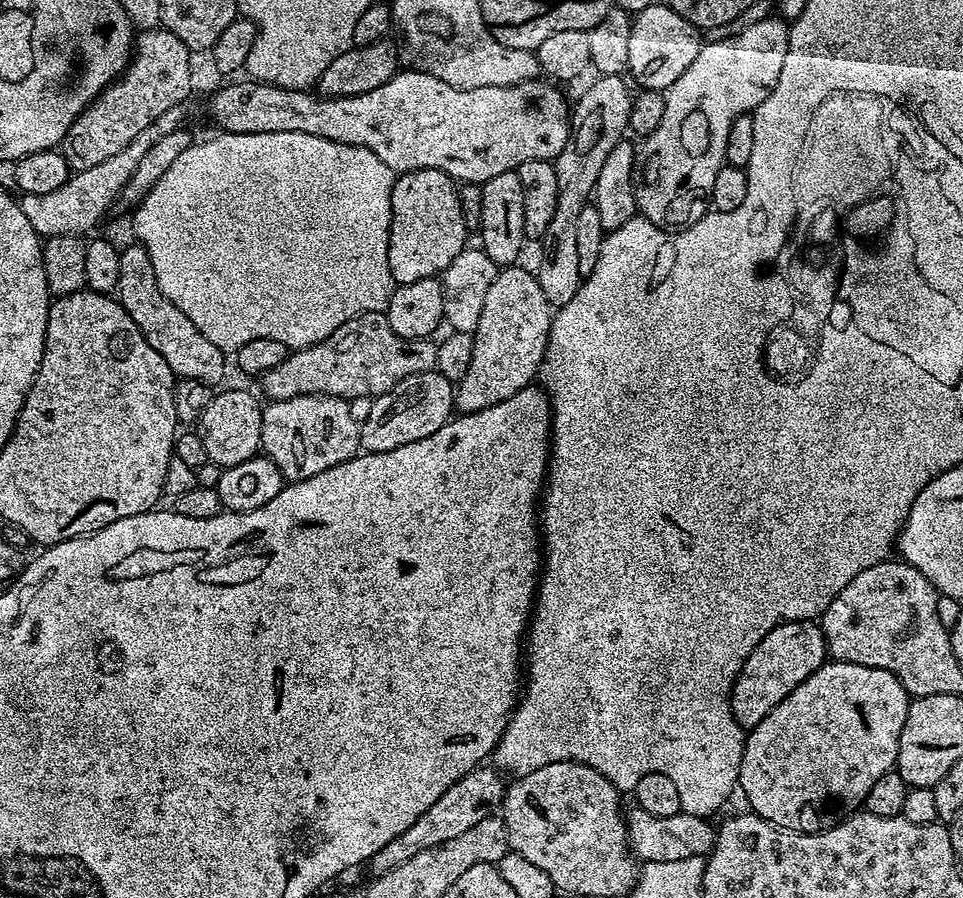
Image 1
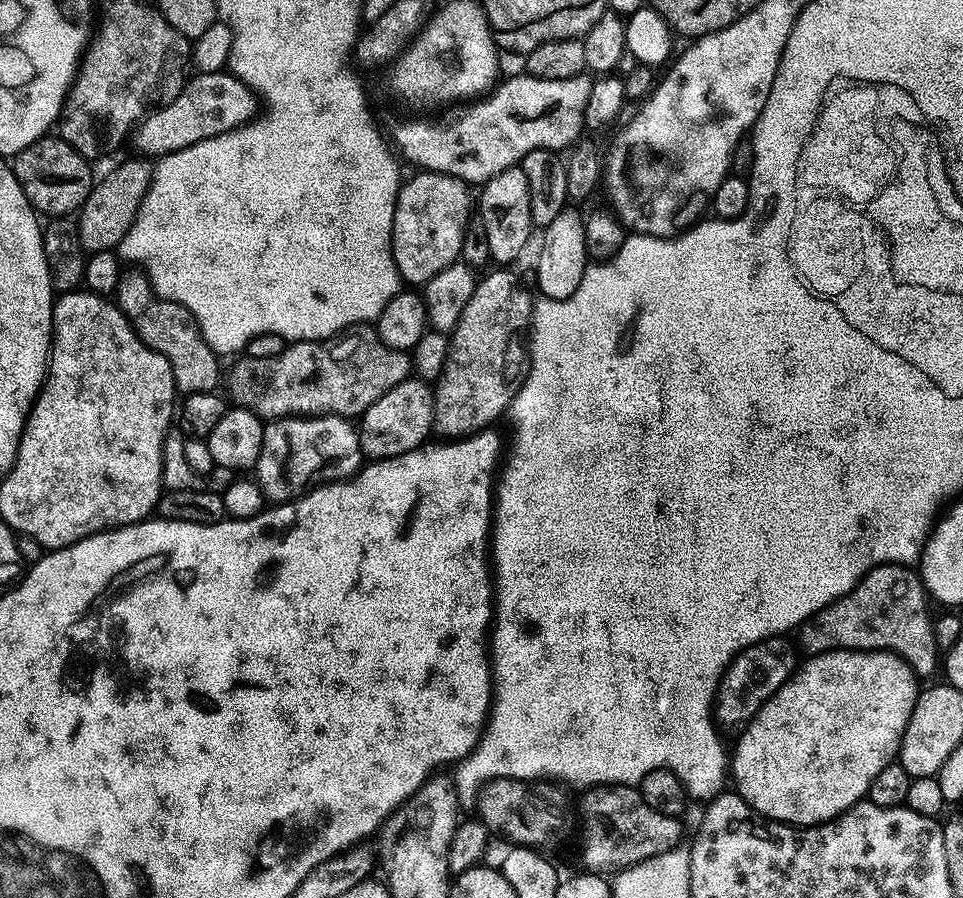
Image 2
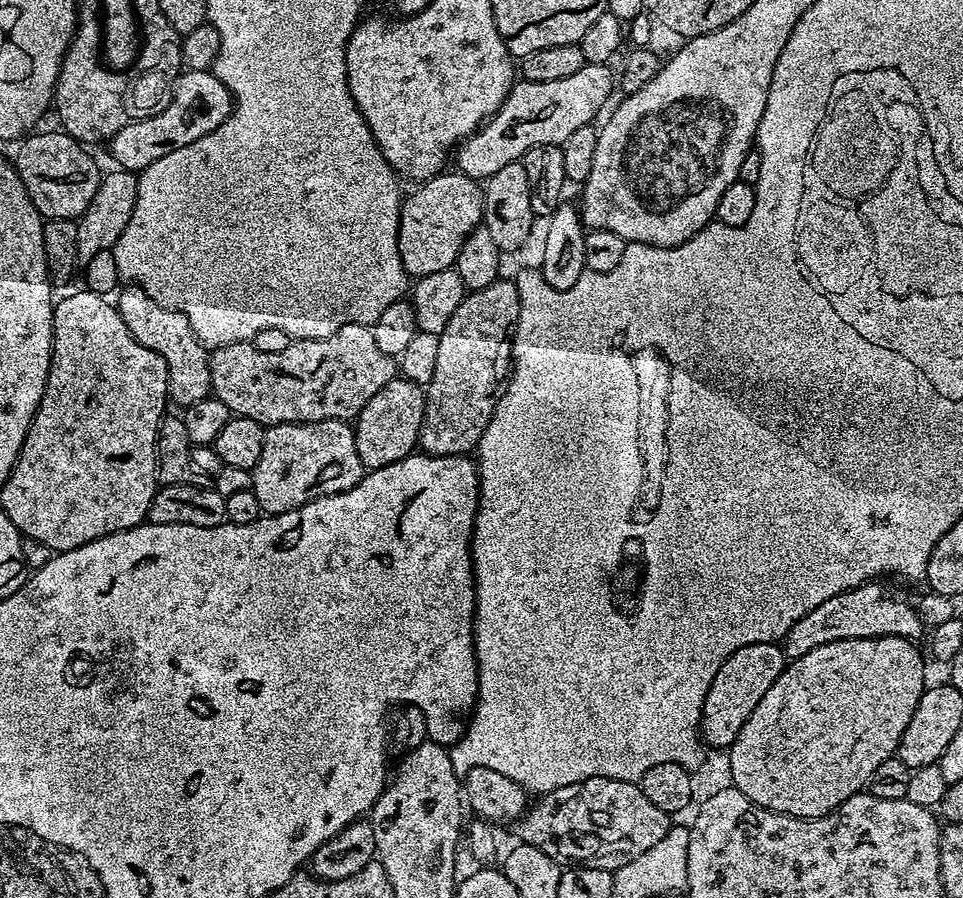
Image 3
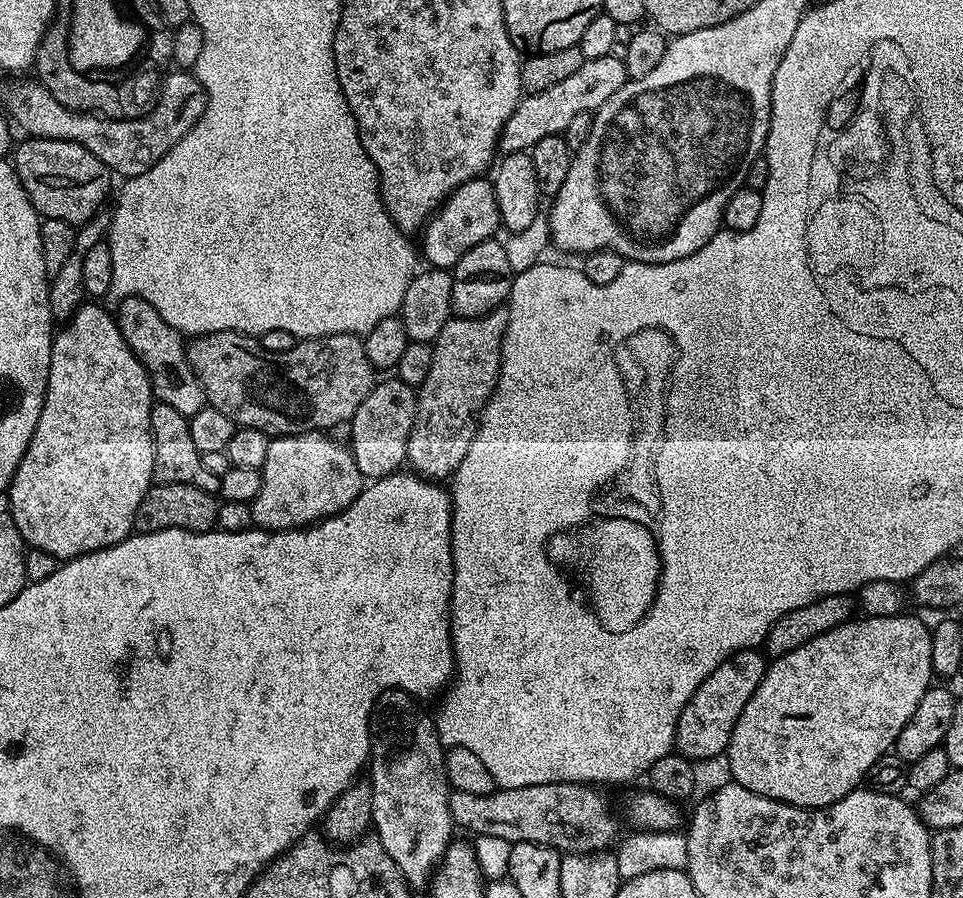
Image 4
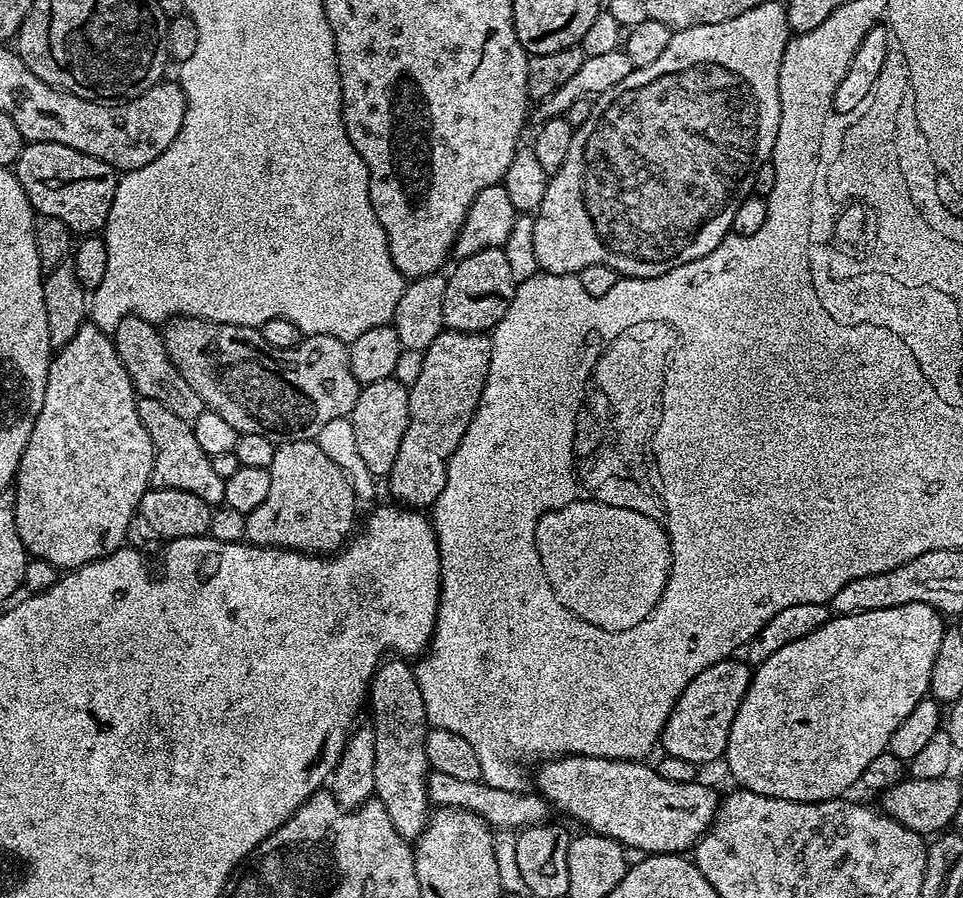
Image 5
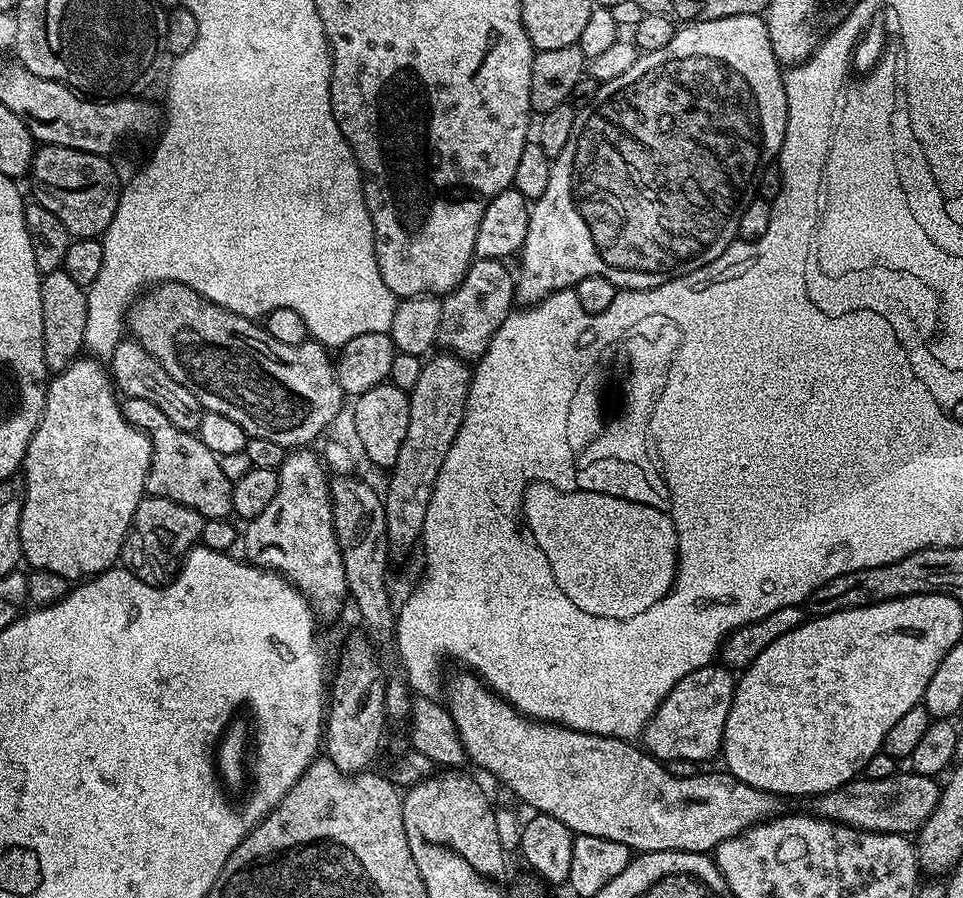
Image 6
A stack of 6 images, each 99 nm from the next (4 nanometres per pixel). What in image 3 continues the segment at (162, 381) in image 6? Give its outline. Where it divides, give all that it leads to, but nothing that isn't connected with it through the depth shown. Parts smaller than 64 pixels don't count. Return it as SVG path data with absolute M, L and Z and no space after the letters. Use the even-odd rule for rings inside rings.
M125 283L115 293L114 303L130 334L134 334L134 338L142 342L146 350L154 350L154 354L158 354L162 362L166 362L168 395L173 405L180 404L181 409L186 409L194 402L202 402L212 395L208 361L210 352L194 334L186 314L175 312L166 306L158 306L158 302L154 302L154 298L150 298L150 294L146 294L146 290L142 290L137 284Z

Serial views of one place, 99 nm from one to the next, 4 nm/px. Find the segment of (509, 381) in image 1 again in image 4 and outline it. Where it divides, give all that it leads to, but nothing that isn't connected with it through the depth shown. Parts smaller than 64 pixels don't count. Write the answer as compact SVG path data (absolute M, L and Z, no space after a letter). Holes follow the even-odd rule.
M501 306L484 316L456 316L448 320L432 344L430 371L416 393L416 417L410 430L407 467L433 482L455 476L500 373L500 351L508 325L508 309Z

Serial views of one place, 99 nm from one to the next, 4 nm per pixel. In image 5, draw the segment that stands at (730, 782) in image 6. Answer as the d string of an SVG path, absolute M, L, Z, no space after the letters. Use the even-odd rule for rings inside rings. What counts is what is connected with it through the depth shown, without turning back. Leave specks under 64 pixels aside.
M561 756L559 758L548 758L539 765L534 776L534 788L539 795L548 801L553 809L565 812L568 816L573 816L589 832L597 832L599 836L609 836L624 845L625 849L636 848L641 854L684 854L689 850L695 849L696 843L704 837L713 820L716 818L716 809L718 807L718 795L712 788L707 788L703 782L670 782L662 778L662 774L656 772L651 763L641 762L639 760L611 760L610 758L598 758L597 756Z

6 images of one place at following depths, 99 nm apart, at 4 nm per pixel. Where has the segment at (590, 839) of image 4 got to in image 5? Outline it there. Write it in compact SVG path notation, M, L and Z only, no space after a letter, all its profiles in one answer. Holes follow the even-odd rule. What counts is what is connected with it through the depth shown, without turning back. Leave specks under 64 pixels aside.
M434 771L428 773L428 799L441 808L461 808L480 815L493 830L519 830L543 824L549 819L548 812L550 813L548 801L535 791L494 790L494 786L484 783L481 779L465 782L463 778L454 778L450 774Z

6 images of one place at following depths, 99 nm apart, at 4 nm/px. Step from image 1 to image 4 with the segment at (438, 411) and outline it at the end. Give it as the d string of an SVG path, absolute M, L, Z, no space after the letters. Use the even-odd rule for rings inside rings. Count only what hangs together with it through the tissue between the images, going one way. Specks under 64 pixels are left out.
M389 378L373 383L370 394L362 398L362 406L352 415L352 440L350 447L354 462L358 462L358 470L365 481L375 482L391 472L401 471L408 459L408 443L410 430L416 417L417 389L406 386L406 382Z

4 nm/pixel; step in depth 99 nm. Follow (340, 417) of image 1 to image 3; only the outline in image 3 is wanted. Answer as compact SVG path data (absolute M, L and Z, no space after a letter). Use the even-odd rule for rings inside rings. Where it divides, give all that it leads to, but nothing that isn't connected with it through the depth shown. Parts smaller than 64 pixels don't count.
M323 420L313 424L273 424L264 430L262 455L251 471L251 490L254 498L258 498L261 513L277 516L298 506L306 506L306 502L314 502L314 498L319 496L338 494L358 486L365 471L362 458L358 458L356 434L351 423L343 420Z

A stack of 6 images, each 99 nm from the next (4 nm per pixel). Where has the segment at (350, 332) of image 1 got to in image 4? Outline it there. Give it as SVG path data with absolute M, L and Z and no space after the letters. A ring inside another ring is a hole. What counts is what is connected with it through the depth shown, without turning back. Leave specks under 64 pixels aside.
M215 332L195 337L187 349L188 361L202 386L205 401L222 410L222 414L237 426L262 430L269 438L332 430L328 428L343 420L344 423L351 421L374 383L374 369L366 358L363 339L350 334L304 338L286 350L286 354L274 354L267 352L255 336L246 336L242 332Z

